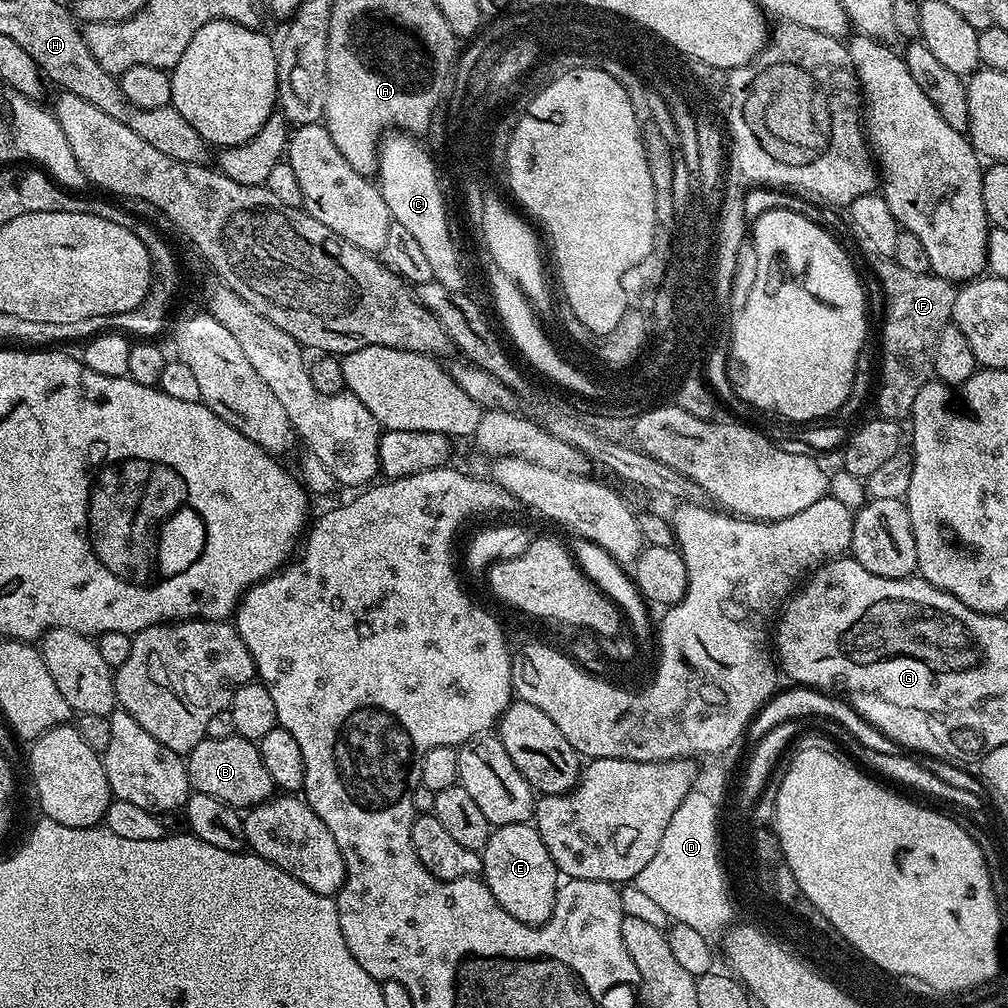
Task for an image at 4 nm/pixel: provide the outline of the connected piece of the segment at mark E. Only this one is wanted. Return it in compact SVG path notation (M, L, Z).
M531 823L502 824L493 827L482 853L484 871L482 879L490 894L518 922L523 924L545 924L554 910L558 873L546 850L546 842Z

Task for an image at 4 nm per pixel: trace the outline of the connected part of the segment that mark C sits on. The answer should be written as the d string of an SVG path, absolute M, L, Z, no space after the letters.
M399 130L393 131L381 139L378 187L382 198L386 198L386 206L390 210L393 221L406 226L406 231L418 241L424 256L428 259L433 281L446 286L446 290L464 292L466 288L464 286L464 268L460 265L460 252L456 249L456 240L452 237L451 226L448 225L450 217L446 212L443 190L440 186L440 173L433 153L423 143L420 145L416 140L419 139Z

